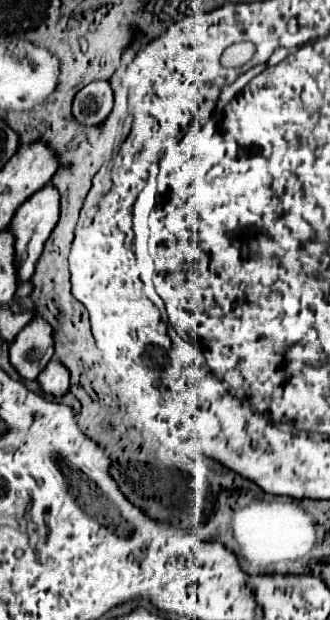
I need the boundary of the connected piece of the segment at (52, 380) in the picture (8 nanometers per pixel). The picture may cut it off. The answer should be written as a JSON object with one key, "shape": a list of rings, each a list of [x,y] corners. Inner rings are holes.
{"shape":[[[53,358],[43,368],[37,380],[45,392],[55,394],[55,396],[63,396],[69,390],[69,370],[57,358]]]}

